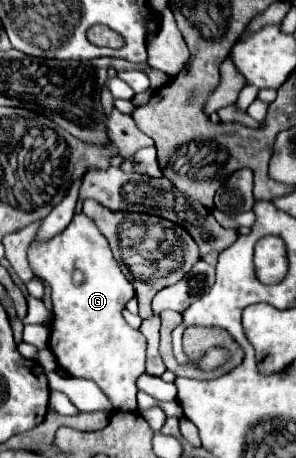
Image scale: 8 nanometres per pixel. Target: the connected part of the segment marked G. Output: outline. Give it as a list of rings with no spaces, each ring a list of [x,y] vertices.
[[[84,213],[74,215],[72,223],[70,223],[62,233],[54,235],[54,237],[48,239],[48,241],[36,241],[36,239],[34,239],[34,241],[30,243],[28,263],[30,263],[30,269],[34,271],[34,275],[40,277],[42,281],[46,281],[46,283],[50,285],[50,289],[52,289],[54,321],[52,321],[52,325],[50,325],[50,341],[48,341],[48,343],[50,343],[50,351],[54,353],[56,361],[60,363],[60,367],[62,367],[64,371],[68,371],[72,377],[84,377],[84,379],[96,381],[98,387],[108,395],[108,399],[112,401],[112,405],[114,405],[116,411],[136,411],[136,393],[138,393],[138,389],[136,389],[136,379],[144,373],[144,363],[146,363],[146,339],[144,339],[144,335],[142,335],[140,331],[132,329],[132,327],[124,321],[124,317],[122,317],[122,311],[124,311],[126,303],[128,303],[136,293],[134,293],[132,283],[130,283],[130,281],[124,277],[124,273],[120,271],[120,265],[118,265],[118,261],[114,259],[114,255],[112,255],[112,251],[110,251],[110,245],[108,245],[108,241],[106,241],[106,237],[100,233],[100,229],[96,227],[96,223],[94,223],[92,219],[88,219]]]

